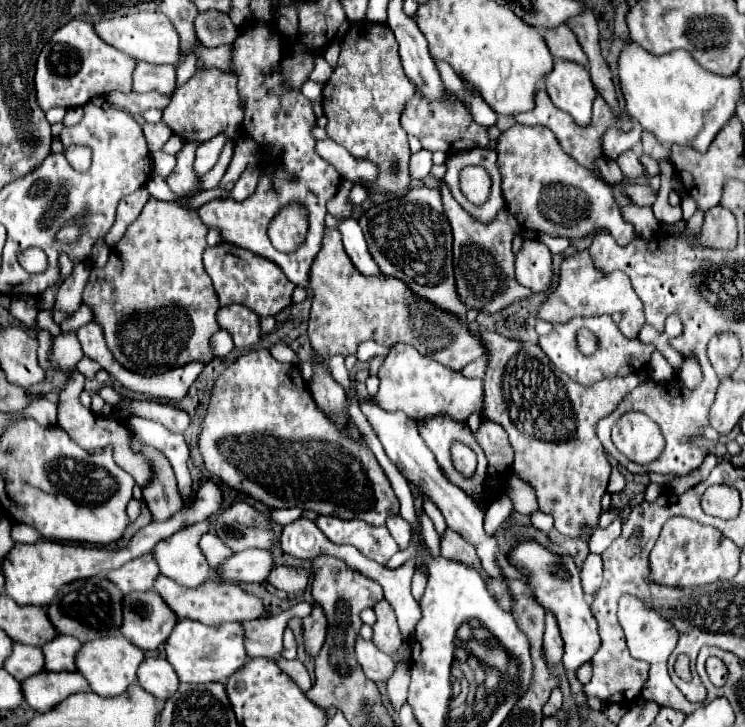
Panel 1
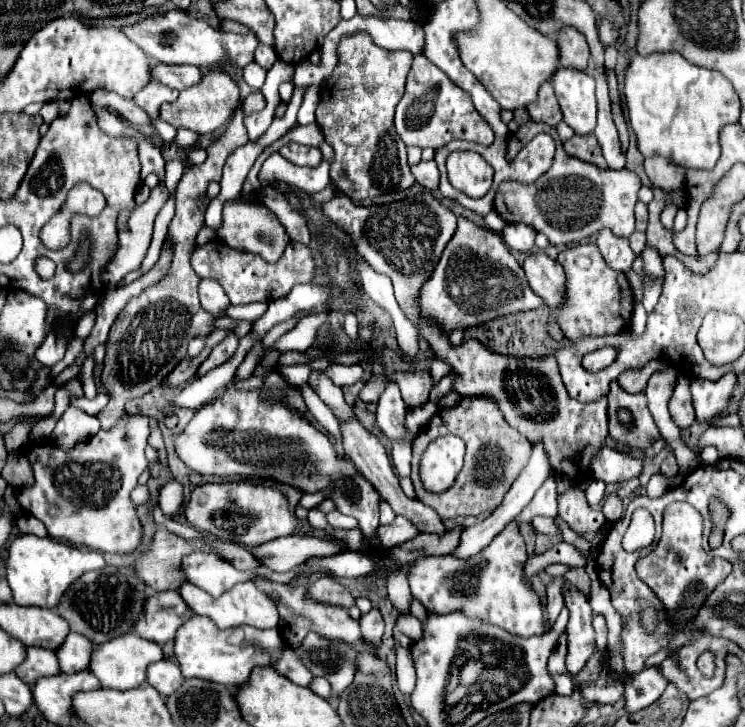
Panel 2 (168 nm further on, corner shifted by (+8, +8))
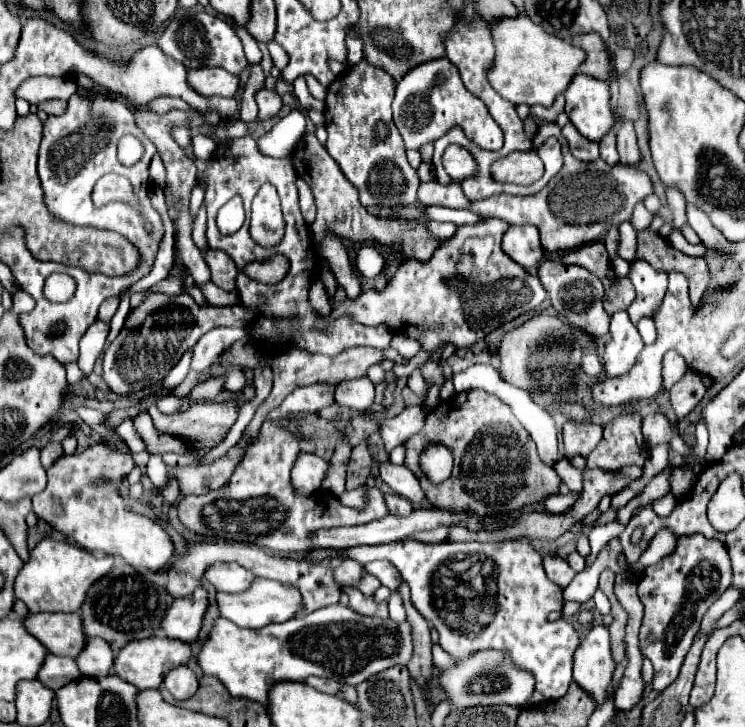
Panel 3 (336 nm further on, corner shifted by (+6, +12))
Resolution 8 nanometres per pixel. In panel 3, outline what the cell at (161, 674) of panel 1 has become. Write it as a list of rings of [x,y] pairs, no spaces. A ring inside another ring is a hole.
[[[180,666],[166,674],[164,686],[176,700],[188,700],[198,690],[198,678],[188,666]]]

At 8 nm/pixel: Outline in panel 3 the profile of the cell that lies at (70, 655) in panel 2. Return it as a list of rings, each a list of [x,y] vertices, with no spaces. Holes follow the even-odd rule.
[[[88,638],[84,652],[76,658],[76,662],[86,678],[108,676],[114,668],[114,652],[106,640]]]

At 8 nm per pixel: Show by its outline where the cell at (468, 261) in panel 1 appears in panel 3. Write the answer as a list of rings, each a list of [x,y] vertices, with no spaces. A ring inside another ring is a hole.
[[[486,218],[474,226],[458,226],[458,232],[450,240],[440,244],[428,262],[406,258],[396,268],[396,274],[392,276],[392,280],[386,284],[382,292],[368,290],[354,300],[346,298],[338,306],[334,306],[332,314],[326,318],[352,314],[364,326],[378,326],[380,322],[388,322],[394,332],[420,340],[426,350],[434,350],[442,342],[454,342],[458,346],[474,346],[476,342],[486,338],[492,330],[500,328],[502,324],[522,314],[528,314],[530,310],[536,310],[546,298],[546,292],[538,276],[532,276],[528,270],[514,264],[514,260],[504,254],[500,244],[506,230],[508,230],[508,224],[500,218]],[[372,292],[376,292],[374,298],[372,298]],[[382,296],[386,296],[388,300],[386,306],[382,304]],[[360,300],[368,300],[368,304],[364,306]],[[370,300],[376,300],[376,304],[370,304]]]

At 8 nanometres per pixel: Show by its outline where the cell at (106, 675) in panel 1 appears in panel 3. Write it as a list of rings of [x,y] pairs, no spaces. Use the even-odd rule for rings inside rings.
[[[150,636],[150,638],[144,638],[144,640],[132,640],[132,642],[128,642],[120,650],[120,654],[116,656],[114,672],[122,680],[138,686],[140,690],[160,688],[160,684],[164,682],[164,676],[168,674],[168,670],[188,664],[190,658],[192,658],[192,648],[190,648],[188,642],[174,640],[174,638],[168,638],[168,636]]]

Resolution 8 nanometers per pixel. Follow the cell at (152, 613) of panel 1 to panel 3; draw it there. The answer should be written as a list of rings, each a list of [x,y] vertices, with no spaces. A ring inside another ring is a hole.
[[[198,586],[194,594],[174,600],[174,604],[168,608],[162,620],[162,630],[170,638],[194,642],[200,634],[206,610],[208,610],[208,590]]]

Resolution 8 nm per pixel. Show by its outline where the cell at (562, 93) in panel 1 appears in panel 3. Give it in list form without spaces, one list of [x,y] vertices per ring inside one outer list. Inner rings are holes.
[[[578,74],[574,76],[564,96],[566,114],[584,138],[600,142],[616,124],[616,114],[610,108],[608,84]]]

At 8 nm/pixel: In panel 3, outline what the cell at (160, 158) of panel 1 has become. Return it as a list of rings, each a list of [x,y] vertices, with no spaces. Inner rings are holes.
[[[155,154],[152,158],[149,172],[152,184],[157,188],[164,188],[166,185],[166,170],[159,154]]]

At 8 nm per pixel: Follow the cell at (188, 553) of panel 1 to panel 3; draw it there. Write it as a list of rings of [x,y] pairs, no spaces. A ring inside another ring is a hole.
[[[218,562],[210,566],[204,576],[220,592],[244,592],[248,590],[248,584],[252,584],[252,580],[256,578],[252,572],[236,562]]]

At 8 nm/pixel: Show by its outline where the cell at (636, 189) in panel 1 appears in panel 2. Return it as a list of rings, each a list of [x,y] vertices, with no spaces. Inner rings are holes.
[[[528,120],[526,124],[522,124],[518,128],[518,132],[510,134],[506,156],[518,154],[518,150],[524,148],[540,132],[548,132],[556,140],[554,164],[534,184],[522,184],[516,180],[502,182],[496,192],[494,210],[506,222],[524,222],[524,224],[532,226],[536,232],[546,234],[546,238],[554,246],[580,242],[580,240],[596,234],[602,228],[610,228],[616,236],[630,238],[630,234],[634,230],[634,204],[638,200],[638,190],[642,186],[640,178],[626,168],[602,170],[594,164],[582,162],[574,156],[568,156],[562,148],[562,142],[560,142],[556,130],[552,126],[546,126],[546,124],[534,122],[534,120]]]

